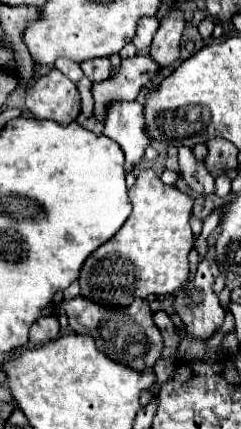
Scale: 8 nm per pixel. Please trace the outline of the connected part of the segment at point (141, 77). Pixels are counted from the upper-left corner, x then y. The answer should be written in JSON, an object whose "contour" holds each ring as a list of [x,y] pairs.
{"contour":[[[150,55],[122,59],[121,70],[117,70],[115,76],[93,84],[91,92],[95,98],[95,118],[103,120],[103,110],[109,100],[135,100],[139,90],[151,81],[159,69]]]}

